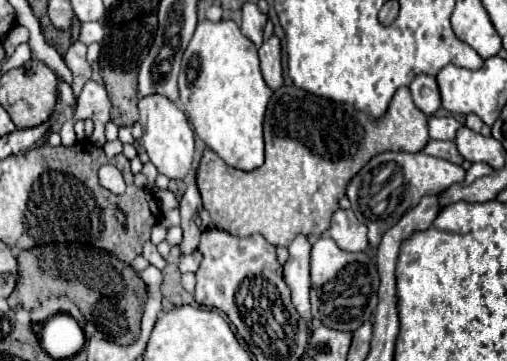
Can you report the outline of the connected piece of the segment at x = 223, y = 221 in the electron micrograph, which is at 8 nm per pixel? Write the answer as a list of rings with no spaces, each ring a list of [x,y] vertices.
[[[281,86],[273,92],[265,114],[265,162],[263,166],[243,172],[227,166],[213,150],[205,148],[197,168],[197,188],[203,198],[203,206],[211,214],[217,228],[227,230],[233,236],[263,234],[273,246],[289,246],[297,234],[323,234],[329,228],[331,214],[339,208],[339,200],[345,196],[347,182],[379,152],[419,152],[429,142],[427,116],[413,104],[407,86],[399,88],[381,118],[373,118],[367,112],[353,108],[351,104],[337,104],[335,100],[313,96],[297,86]]]

